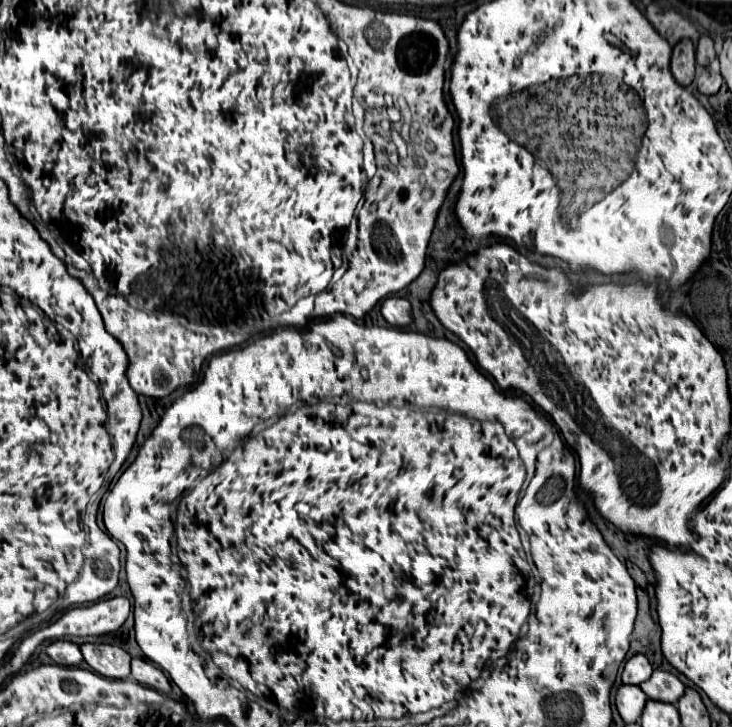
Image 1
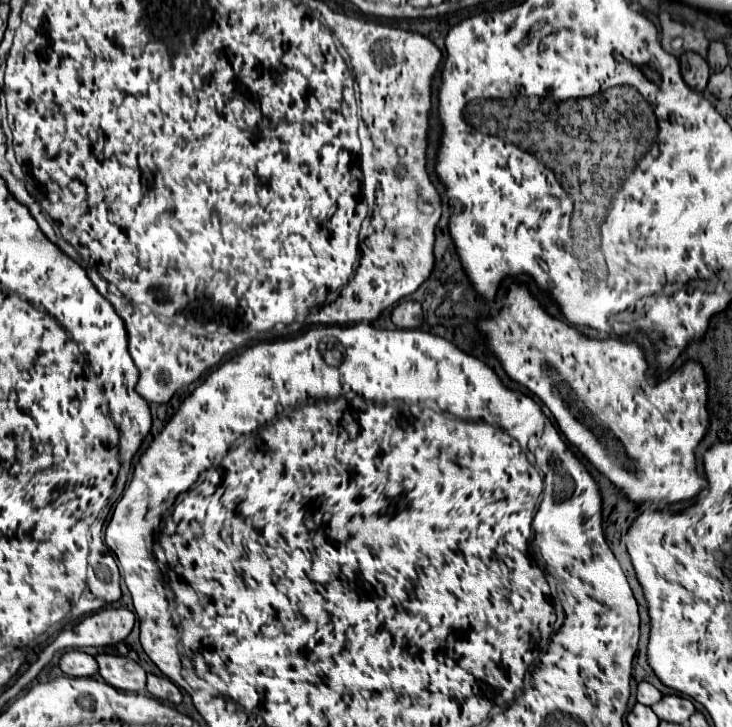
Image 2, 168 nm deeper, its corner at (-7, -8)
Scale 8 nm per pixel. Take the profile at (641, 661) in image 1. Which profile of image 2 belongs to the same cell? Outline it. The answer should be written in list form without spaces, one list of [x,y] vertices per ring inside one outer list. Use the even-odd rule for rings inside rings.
[[[640,683],[636,699],[638,699],[638,703],[642,703],[646,707],[652,707],[652,705],[656,705],[662,699],[662,693],[650,683]]]

